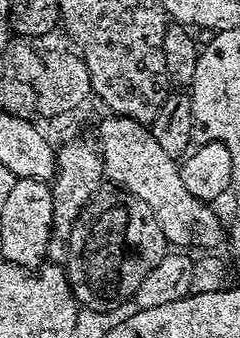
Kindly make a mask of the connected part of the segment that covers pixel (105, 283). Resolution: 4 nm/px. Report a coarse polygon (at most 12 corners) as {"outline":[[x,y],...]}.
{"outline":[[104,188],[73,224],[82,309],[134,299],[167,237],[149,204]]}

